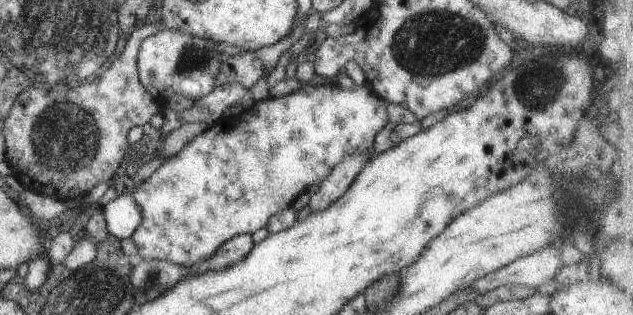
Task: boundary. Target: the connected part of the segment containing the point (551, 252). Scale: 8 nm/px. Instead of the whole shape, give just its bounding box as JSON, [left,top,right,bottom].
[469,246,563,295]

